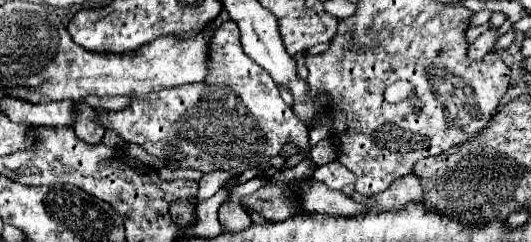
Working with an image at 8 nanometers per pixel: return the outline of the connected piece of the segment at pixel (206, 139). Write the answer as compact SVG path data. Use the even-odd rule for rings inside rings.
M225 21L211 43L211 65L203 83L141 95L147 107L139 107L139 97L133 95L133 103L119 113L97 111L103 127L113 129L127 143L141 145L155 157L179 161L181 167L193 167L203 173L217 169L237 173L255 165L267 169L267 161L273 155L281 155L281 145L287 141L307 149L307 125L281 99L271 75L247 57L235 21ZM169 151L173 151L171 157L167 157Z

